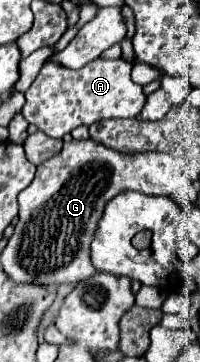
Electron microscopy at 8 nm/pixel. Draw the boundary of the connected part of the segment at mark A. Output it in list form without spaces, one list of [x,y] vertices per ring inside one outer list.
[[[96,58],[92,64],[86,64],[80,70],[72,70],[60,66],[58,62],[46,60],[40,74],[26,90],[22,116],[52,138],[62,138],[82,124],[90,126],[104,118],[134,118],[142,110],[146,96],[142,92],[142,86],[132,82],[130,68],[132,64],[124,62],[122,58]]]

